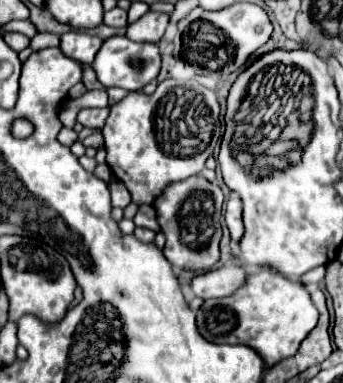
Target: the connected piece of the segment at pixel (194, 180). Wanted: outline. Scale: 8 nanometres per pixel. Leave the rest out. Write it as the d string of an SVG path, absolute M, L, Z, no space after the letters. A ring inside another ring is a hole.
M189 177L179 183L171 183L155 203L159 225L167 237L165 257L175 269L187 269L195 273L205 273L219 261L221 243L221 213L223 213L223 193L217 185L203 177Z

